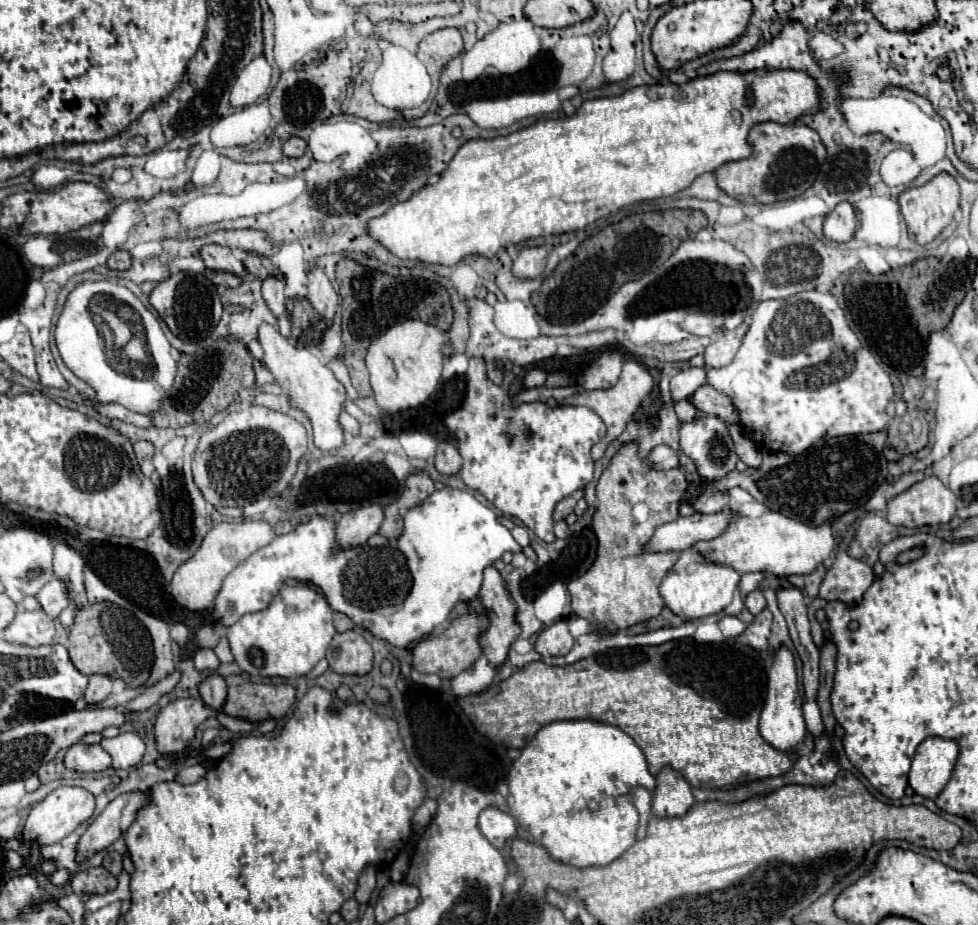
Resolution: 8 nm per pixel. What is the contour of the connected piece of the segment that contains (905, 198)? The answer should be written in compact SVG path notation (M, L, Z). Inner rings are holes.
M939 174L919 188L905 190L899 196L899 206L909 228L909 238L917 244L929 244L943 232L945 226L953 222L955 212L959 208L959 184L949 174Z

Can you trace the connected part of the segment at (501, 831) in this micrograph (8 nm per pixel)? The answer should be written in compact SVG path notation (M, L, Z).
M489 806L479 814L477 826L495 848L503 848L505 842L515 836L515 820L495 806Z

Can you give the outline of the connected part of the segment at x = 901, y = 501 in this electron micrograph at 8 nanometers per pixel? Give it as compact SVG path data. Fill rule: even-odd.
M935 476L925 478L887 504L887 522L903 528L943 526L955 516L957 496Z

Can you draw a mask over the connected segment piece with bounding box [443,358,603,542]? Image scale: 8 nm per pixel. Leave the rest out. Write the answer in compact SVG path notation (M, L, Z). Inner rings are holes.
M479 358L469 360L467 370L467 398L463 406L445 416L445 426L457 438L457 446L463 458L463 468L459 478L471 488L477 490L489 504L501 510L505 516L519 518L529 530L533 530L543 542L553 542L553 510L571 492L585 488L593 478L593 460L591 446L603 438L603 420L583 406L557 406L549 408L547 404L533 402L519 408L511 406L511 398L505 390L495 386L487 378L485 362ZM503 432L511 432L513 440L507 440Z

